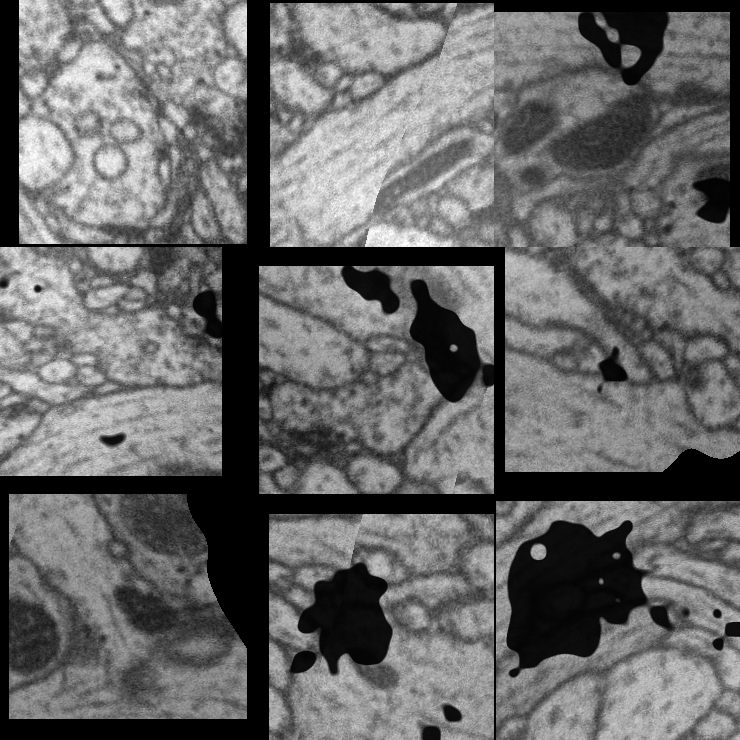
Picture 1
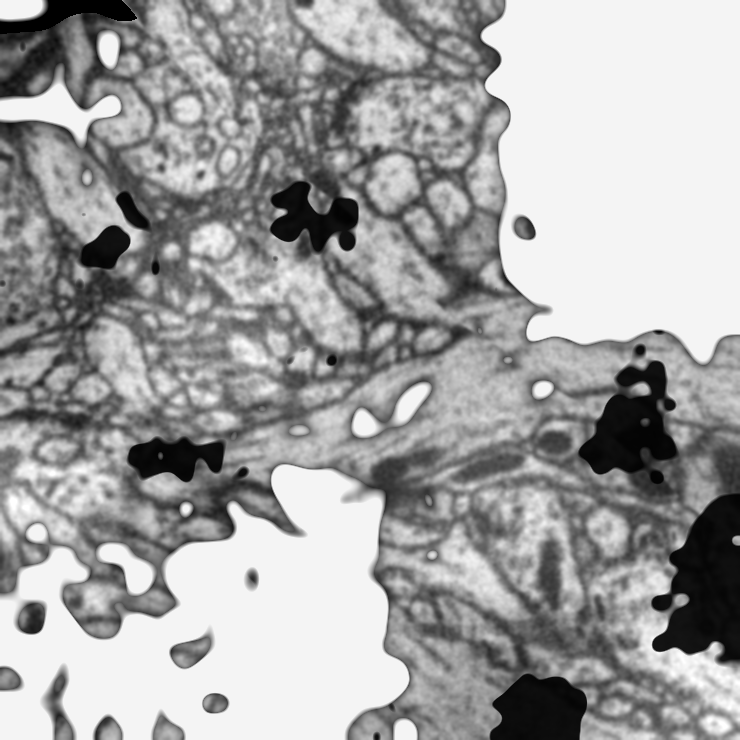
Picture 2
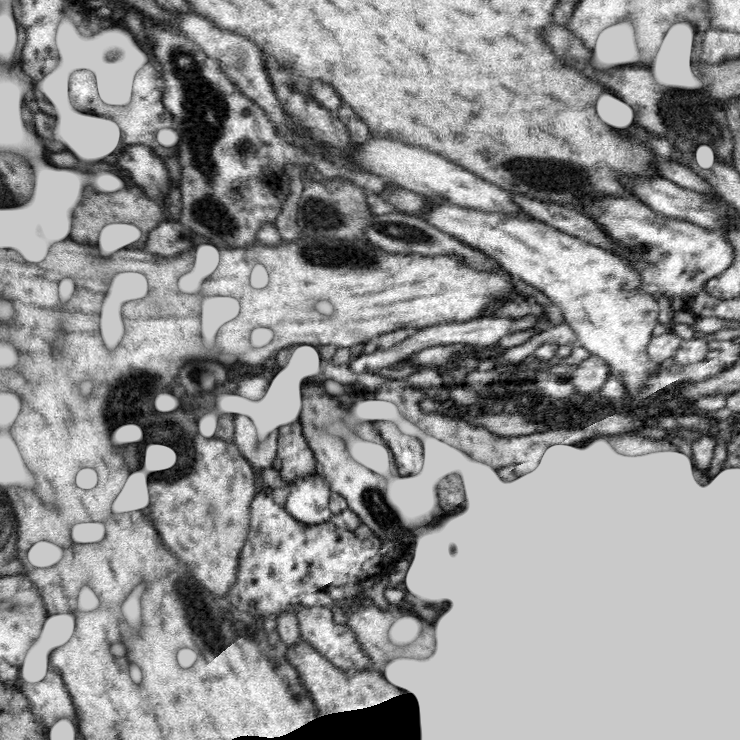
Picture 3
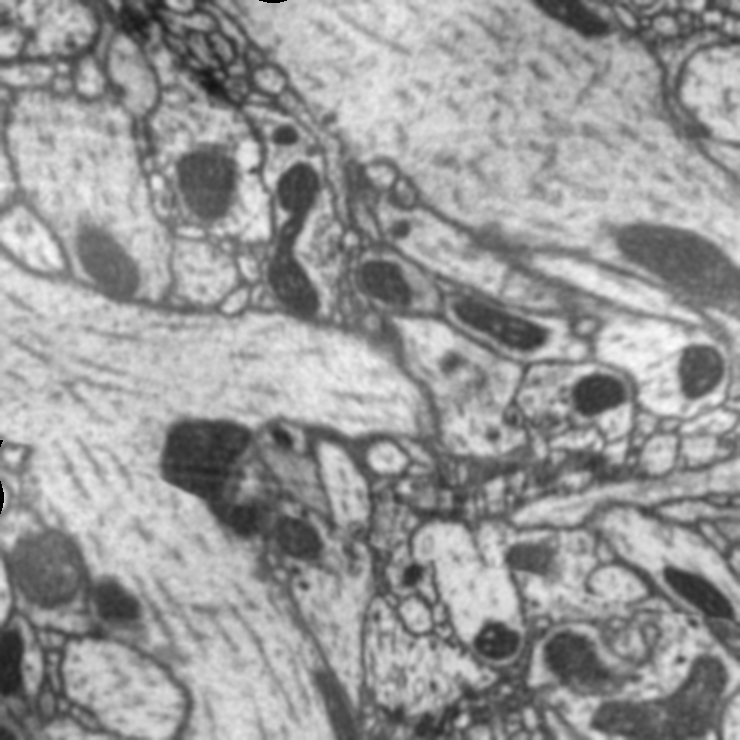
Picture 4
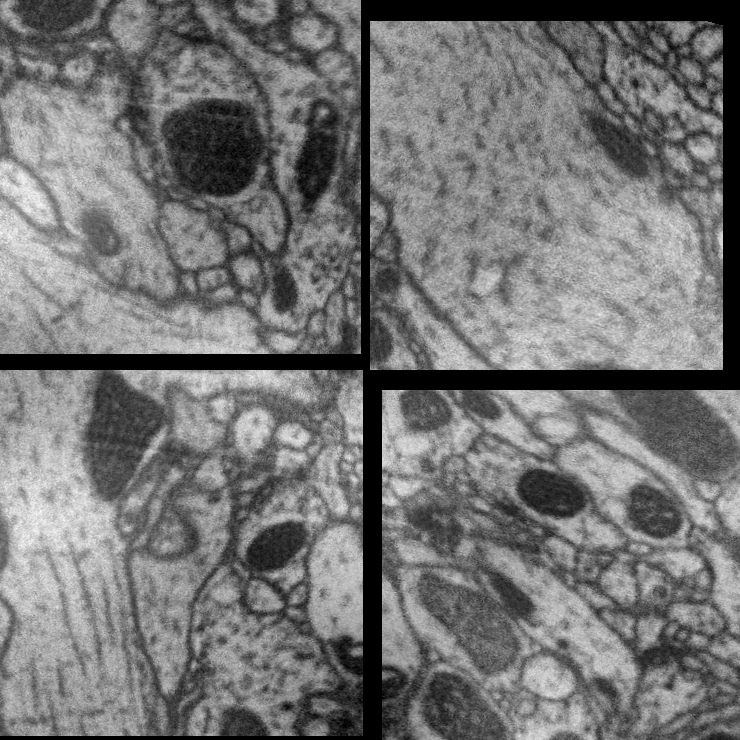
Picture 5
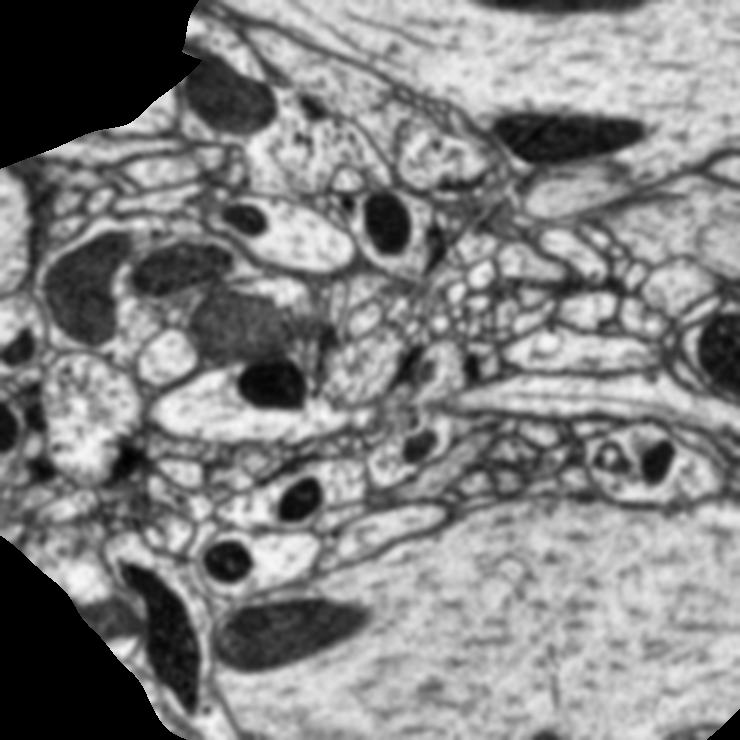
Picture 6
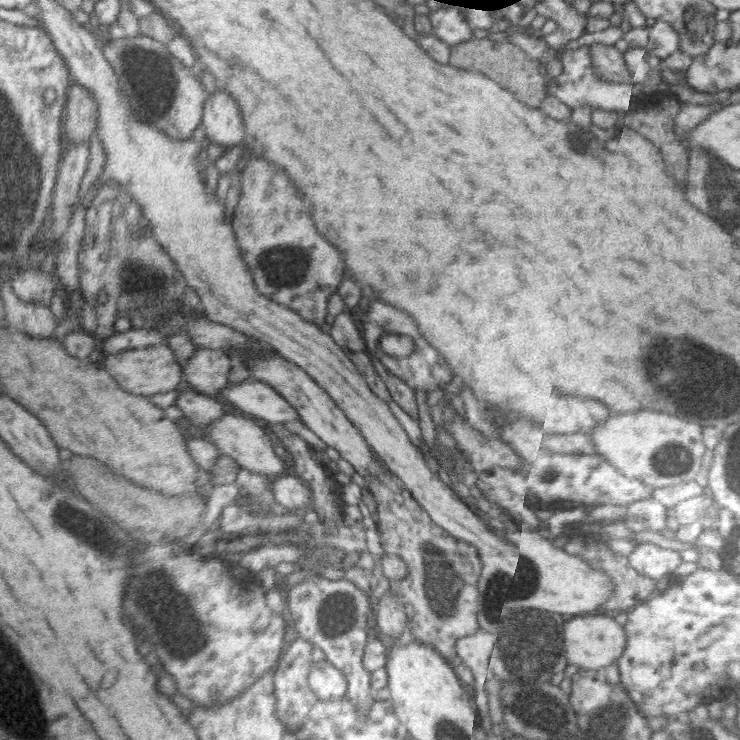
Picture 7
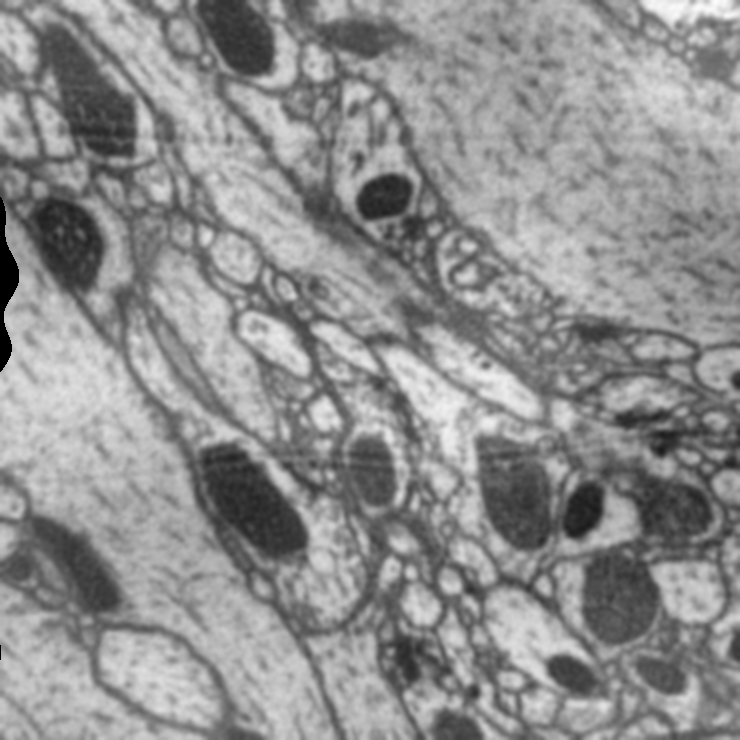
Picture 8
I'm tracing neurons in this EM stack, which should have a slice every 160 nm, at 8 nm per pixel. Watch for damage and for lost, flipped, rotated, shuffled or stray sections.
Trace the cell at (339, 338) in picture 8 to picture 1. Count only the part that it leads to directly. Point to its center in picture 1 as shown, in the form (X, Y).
(549, 225)

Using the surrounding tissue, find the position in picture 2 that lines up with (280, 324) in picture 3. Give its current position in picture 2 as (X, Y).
(463, 362)

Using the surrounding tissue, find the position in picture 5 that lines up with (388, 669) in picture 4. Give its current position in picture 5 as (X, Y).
(217, 630)

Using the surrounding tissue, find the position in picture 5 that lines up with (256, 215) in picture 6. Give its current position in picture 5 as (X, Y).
(352, 671)

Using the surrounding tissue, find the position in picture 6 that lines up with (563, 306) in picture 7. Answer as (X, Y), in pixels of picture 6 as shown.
(430, 609)

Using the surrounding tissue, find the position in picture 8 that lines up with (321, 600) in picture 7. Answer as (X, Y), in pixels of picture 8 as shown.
(392, 516)

